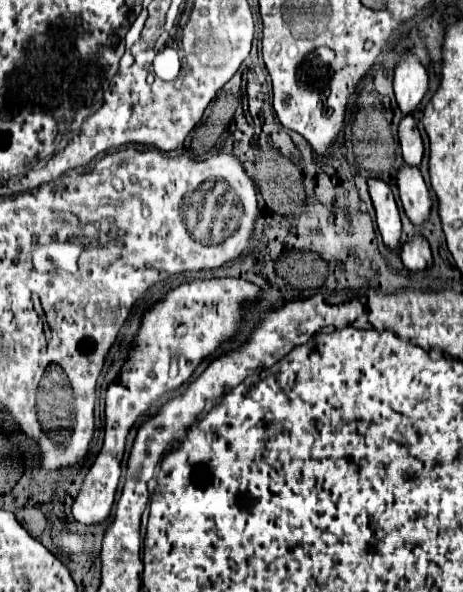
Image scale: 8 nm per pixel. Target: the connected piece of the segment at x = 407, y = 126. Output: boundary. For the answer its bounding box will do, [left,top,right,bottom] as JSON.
[398,115,424,167]

